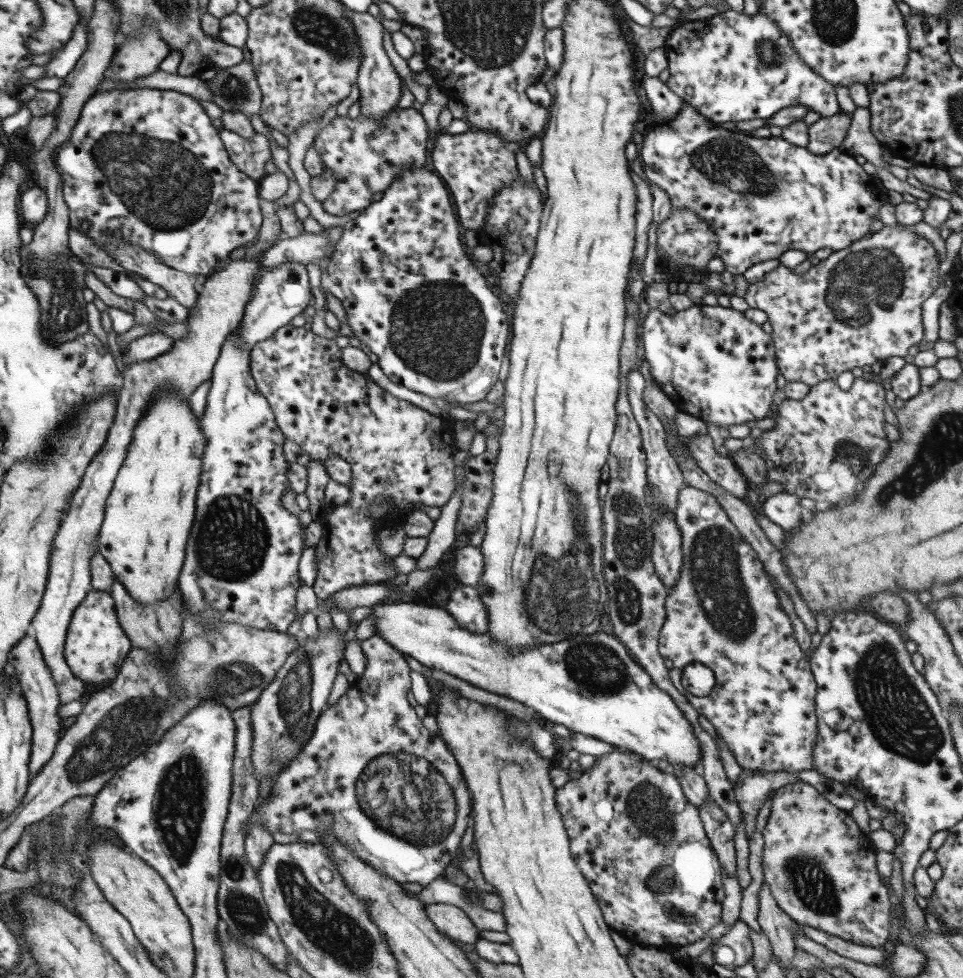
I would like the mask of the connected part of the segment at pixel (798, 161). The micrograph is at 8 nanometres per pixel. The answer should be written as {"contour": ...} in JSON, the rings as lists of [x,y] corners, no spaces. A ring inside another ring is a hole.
{"contour":[[[686,103],[685,106],[677,113],[677,116],[671,122],[659,124],[648,129],[645,134],[644,142],[642,142],[642,150],[640,150],[641,164],[646,173],[646,178],[652,183],[664,188],[664,191],[670,195],[670,203],[672,210],[678,208],[686,208],[696,212],[710,227],[714,227],[716,231],[716,242],[718,250],[716,250],[716,257],[720,257],[724,261],[725,270],[734,275],[744,274],[747,268],[758,262],[764,260],[774,260],[786,252],[787,250],[802,250],[804,252],[816,252],[820,248],[831,248],[833,251],[842,250],[850,246],[852,242],[864,237],[870,233],[870,224],[873,223],[875,215],[879,214],[880,207],[887,204],[888,190],[882,187],[881,180],[877,175],[867,174],[862,165],[860,165],[855,156],[847,155],[840,149],[835,149],[833,152],[825,156],[811,154],[806,148],[794,146],[781,137],[770,138],[756,138],[752,133],[739,132],[737,130],[729,131],[722,128],[720,124],[713,123],[707,120],[704,116],[698,113],[690,104]]]}

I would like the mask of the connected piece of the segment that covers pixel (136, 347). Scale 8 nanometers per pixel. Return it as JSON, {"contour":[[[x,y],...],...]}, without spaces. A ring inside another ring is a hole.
{"contour":[[[152,333],[134,339],[128,345],[128,350],[122,354],[124,365],[132,365],[134,361],[147,361],[170,351],[174,339],[164,333]]]}

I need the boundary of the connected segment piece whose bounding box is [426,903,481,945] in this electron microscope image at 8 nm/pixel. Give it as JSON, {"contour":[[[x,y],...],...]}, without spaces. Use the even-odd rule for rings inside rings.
{"contour":[[[442,903],[428,904],[426,913],[430,921],[452,940],[475,945],[481,938],[481,930],[478,930],[466,912],[457,906]]]}

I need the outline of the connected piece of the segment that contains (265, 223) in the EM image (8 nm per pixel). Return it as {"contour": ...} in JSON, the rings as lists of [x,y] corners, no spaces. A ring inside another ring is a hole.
{"contour":[[[259,194],[259,206],[262,214],[262,224],[260,227],[259,240],[247,248],[245,256],[252,258],[259,254],[260,251],[269,249],[273,242],[281,235],[280,230],[282,224],[276,216],[276,203],[270,200],[265,200]]]}

